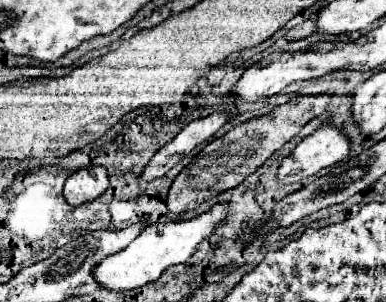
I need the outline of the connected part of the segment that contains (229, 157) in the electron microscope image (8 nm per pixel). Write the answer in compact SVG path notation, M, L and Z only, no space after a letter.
M332 94L294 98L282 106L276 106L270 114L250 118L238 124L236 128L228 130L224 136L208 142L208 146L198 156L194 156L194 160L176 176L166 202L168 210L176 214L196 210L204 200L210 200L216 194L244 182L246 176L256 172L256 168L260 168L276 150L280 150L286 142L290 142L302 130L304 124L320 116L328 108L332 98L334 98Z

